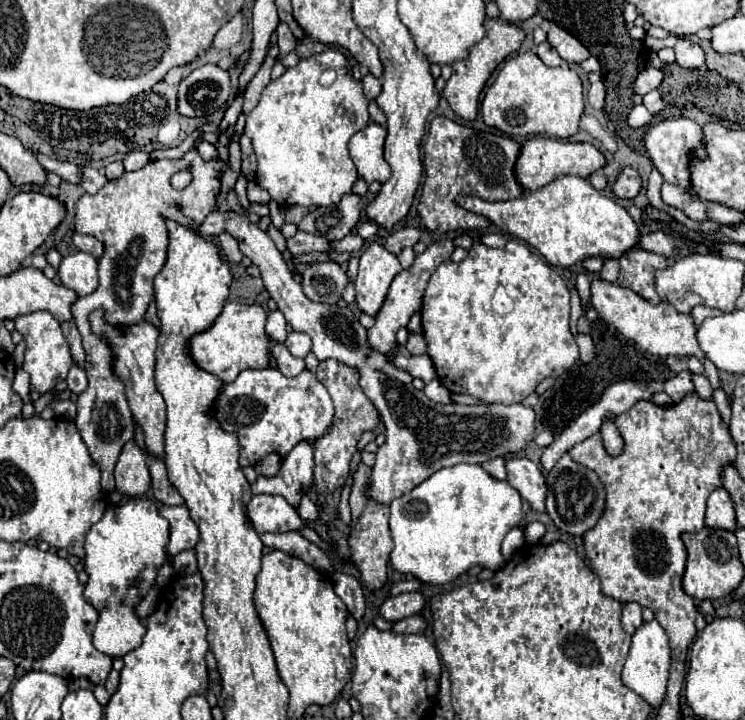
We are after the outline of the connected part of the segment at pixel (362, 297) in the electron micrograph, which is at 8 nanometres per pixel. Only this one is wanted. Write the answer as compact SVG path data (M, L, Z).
M378 243L364 245L360 253L360 267L356 275L356 303L360 311L370 317L376 317L392 279L402 271L396 255L388 253Z

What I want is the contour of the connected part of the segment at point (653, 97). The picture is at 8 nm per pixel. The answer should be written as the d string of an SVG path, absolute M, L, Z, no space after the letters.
M658 91L646 93L646 95L644 95L644 105L646 105L646 109L648 109L652 115L656 115L660 109L664 109L664 101L660 99L660 93L658 93Z

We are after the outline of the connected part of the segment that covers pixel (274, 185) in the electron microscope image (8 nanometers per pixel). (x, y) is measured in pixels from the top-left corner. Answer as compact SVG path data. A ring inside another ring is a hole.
M328 49L308 59L300 59L300 63L286 69L280 79L268 83L268 87L262 91L260 103L250 111L250 115L246 115L244 133L252 139L252 147L258 159L258 185L266 189L270 197L284 207L330 207L332 203L340 201L340 197L346 195L358 179L356 167L348 155L348 141L356 131L364 129L368 121L368 99L362 93L362 81L352 79L350 65L342 51ZM328 67L336 71L336 79L332 85L324 87L320 83L320 75Z

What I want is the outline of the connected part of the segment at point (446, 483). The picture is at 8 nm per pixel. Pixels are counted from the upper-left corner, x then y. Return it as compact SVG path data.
M460 463L454 467L444 467L414 487L410 493L394 499L390 503L390 533L394 549L390 553L390 565L398 573L412 573L418 581L426 585L446 585L458 575L466 573L474 565L488 569L498 569L504 565L500 553L500 543L504 535L516 527L522 519L522 499L516 489L506 481L490 477L480 465Z

